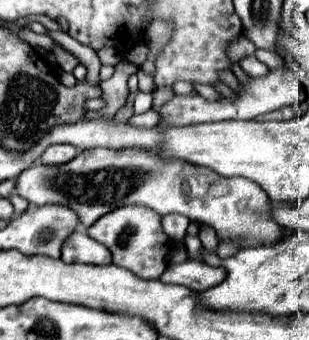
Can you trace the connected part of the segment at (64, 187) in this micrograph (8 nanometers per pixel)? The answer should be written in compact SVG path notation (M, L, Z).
M84 149L64 165L34 163L16 177L16 193L34 205L66 205L90 227L102 215L126 207L144 205L160 215L180 213L216 229L220 239L242 237L242 247L276 243L282 229L270 219L268 195L250 179L230 179L212 169L186 161L164 159L146 149Z

